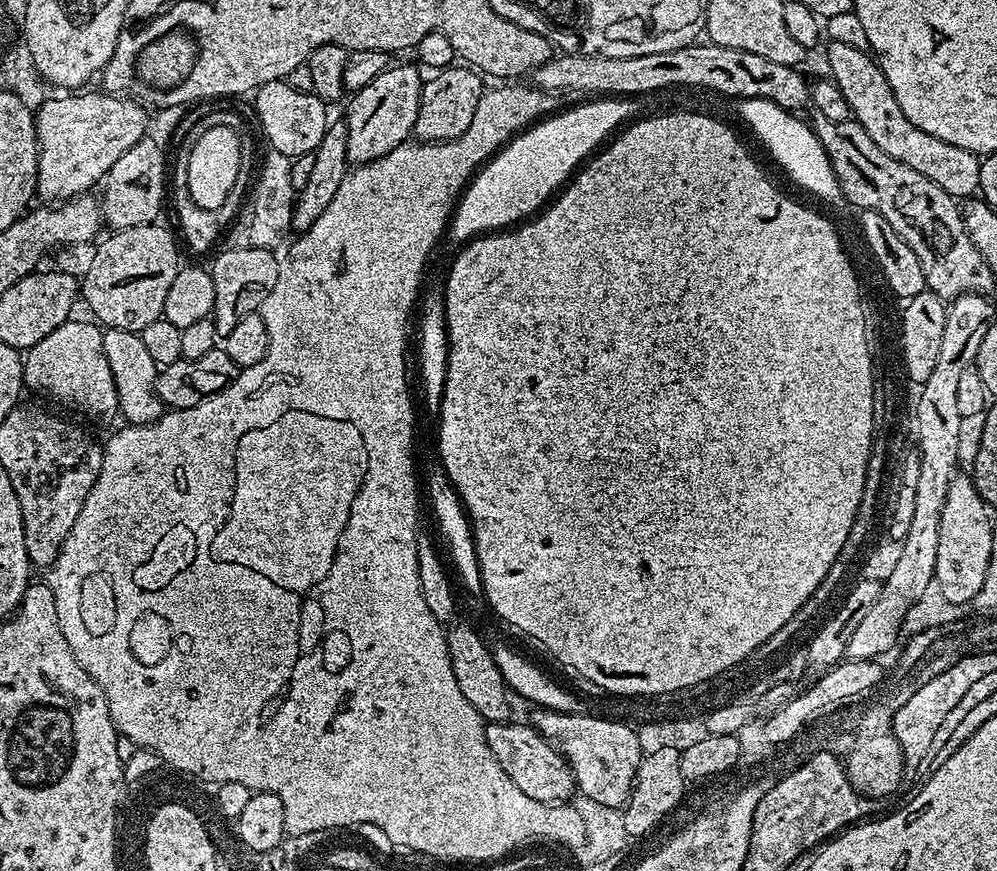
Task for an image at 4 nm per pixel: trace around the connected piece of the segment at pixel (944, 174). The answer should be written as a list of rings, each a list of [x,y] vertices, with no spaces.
[[[831,42],[827,47],[827,75],[846,97],[852,111],[851,119],[858,121],[862,130],[870,134],[878,150],[890,154],[890,158],[902,162],[902,166],[910,166],[910,170],[926,174],[926,178],[942,186],[946,194],[957,198],[972,198],[979,193],[981,157],[977,153],[962,150],[962,146],[950,146],[950,142],[942,142],[942,138],[934,138],[934,134],[918,130],[918,126],[914,126],[914,122],[902,114],[898,98],[894,98],[894,90],[890,90],[890,82],[886,82],[886,74],[882,74],[879,64],[868,52],[846,46],[842,42]]]

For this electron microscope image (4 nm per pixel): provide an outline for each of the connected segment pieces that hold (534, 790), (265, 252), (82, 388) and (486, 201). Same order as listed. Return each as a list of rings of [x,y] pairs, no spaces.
[[[492,722],[484,730],[486,742],[490,746],[490,754],[494,754],[498,766],[502,766],[502,770],[506,770],[506,774],[510,774],[510,782],[514,782],[514,786],[518,786],[518,790],[522,790],[522,794],[526,794],[526,798],[534,798],[543,804],[558,804],[567,801],[569,799],[568,795],[574,792],[572,767],[570,767],[568,761],[561,756],[558,749],[545,736],[540,735],[532,727],[531,723],[512,723]]]
[[[229,248],[215,253],[216,261],[210,264],[214,278],[214,306],[210,319],[216,327],[217,337],[223,338],[234,330],[234,326],[246,314],[259,312],[266,302],[270,290],[274,290],[274,282],[278,282],[282,264],[277,253],[271,248]]]
[[[70,318],[58,330],[53,330],[24,356],[24,383],[68,408],[77,408],[88,416],[108,416],[120,407],[110,374],[110,362],[104,353],[104,332],[99,323]]]
[[[629,97],[594,98],[584,104],[559,111],[550,117],[517,133],[500,151],[491,157],[469,181],[469,185],[461,193],[453,212],[449,233],[459,242],[469,241],[476,235],[500,230],[519,223],[533,215],[548,198],[548,196],[571,174],[572,170],[581,164],[600,146],[598,145],[610,132],[615,133],[626,121],[638,113],[639,101]]]

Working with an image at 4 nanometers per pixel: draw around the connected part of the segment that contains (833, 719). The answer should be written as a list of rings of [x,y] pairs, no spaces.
[[[957,622],[928,628],[907,639],[892,672],[885,675],[878,689],[871,691],[861,700],[851,701],[821,715],[813,725],[804,730],[803,755],[809,757],[813,753],[835,752],[842,757],[848,780],[856,792],[870,800],[890,795],[899,786],[906,763],[899,742],[891,736],[893,716],[901,709],[910,694],[932,681],[936,674],[949,668],[934,656],[936,644],[940,644],[940,640],[944,638],[964,636],[970,630],[974,630],[974,622]]]

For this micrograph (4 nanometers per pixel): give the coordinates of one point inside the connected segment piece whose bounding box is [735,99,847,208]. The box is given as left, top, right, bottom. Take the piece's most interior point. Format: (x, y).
(793, 144)

